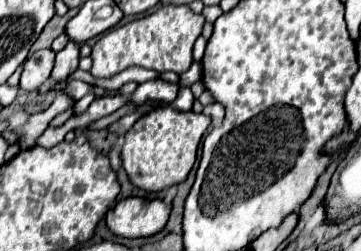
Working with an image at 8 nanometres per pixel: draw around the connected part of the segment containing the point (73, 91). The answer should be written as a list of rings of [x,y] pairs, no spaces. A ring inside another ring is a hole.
[[[72,80],[72,82],[64,88],[64,92],[68,92],[74,100],[80,100],[80,98],[82,98],[82,96],[86,96],[88,92],[94,92],[94,86],[92,86],[92,84],[88,84],[88,82]]]

